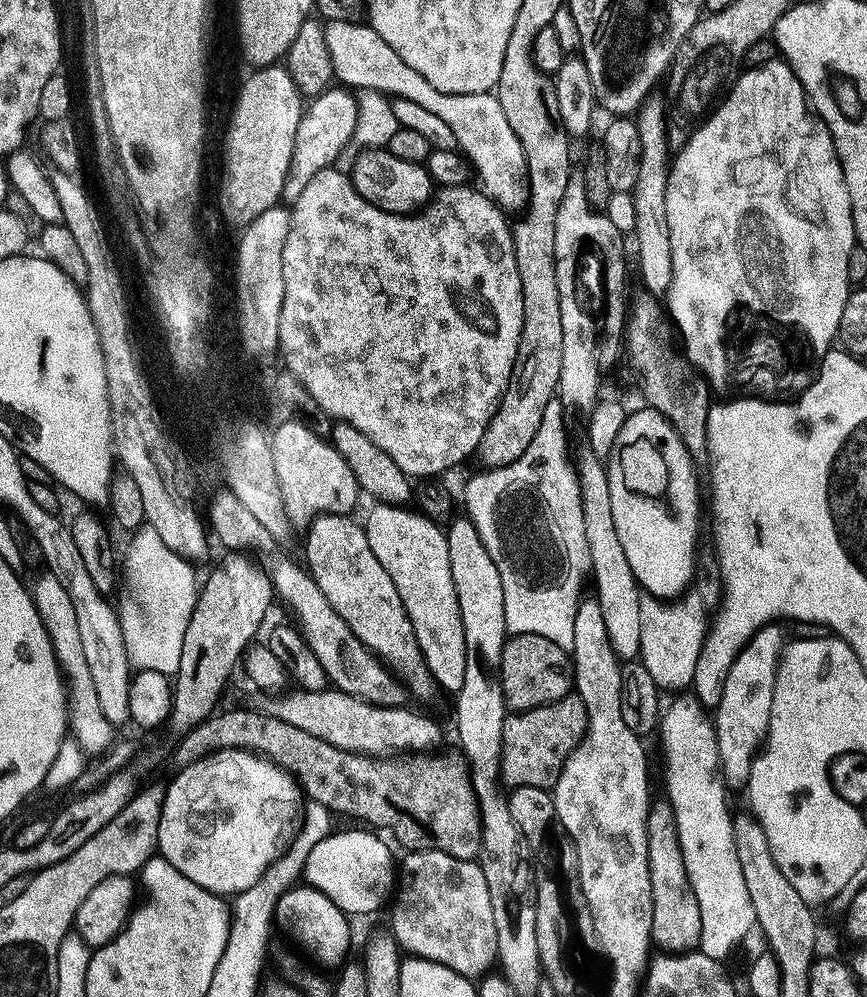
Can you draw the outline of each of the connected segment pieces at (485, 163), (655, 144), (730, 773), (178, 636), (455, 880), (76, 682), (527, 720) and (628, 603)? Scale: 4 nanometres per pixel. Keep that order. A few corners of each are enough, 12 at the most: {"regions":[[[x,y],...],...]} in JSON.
{"regions":[[[367,23],[323,25],[343,87],[409,100],[457,135],[483,191],[528,207],[528,163],[499,99],[444,94]],[[649,98],[635,117],[640,169],[634,193],[640,274],[671,293],[674,246],[666,190],[668,110]],[[768,625],[714,710],[720,771],[747,789],[768,739],[786,647]],[[158,530],[131,537],[140,599],[125,635],[140,672],[175,678],[198,580]],[[434,850],[400,868],[390,927],[470,981],[498,960],[483,867]],[[47,570],[31,581],[70,693],[70,736],[104,756],[114,729],[82,651],[78,610]],[[575,694],[509,715],[503,783],[555,789],[587,732]],[[578,460],[590,576],[610,646],[639,661],[642,589],[614,526],[605,461]]]}

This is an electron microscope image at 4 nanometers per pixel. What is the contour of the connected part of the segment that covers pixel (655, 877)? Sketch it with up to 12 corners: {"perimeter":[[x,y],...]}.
{"perimeter":[[672,805],[648,815],[653,945],[699,949],[702,906]]}

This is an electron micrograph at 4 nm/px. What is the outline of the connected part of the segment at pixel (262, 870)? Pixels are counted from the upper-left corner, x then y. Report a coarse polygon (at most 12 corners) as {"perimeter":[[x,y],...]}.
{"perimeter":[[240,748],[175,774],[159,855],[235,898],[284,855],[300,781]]}

